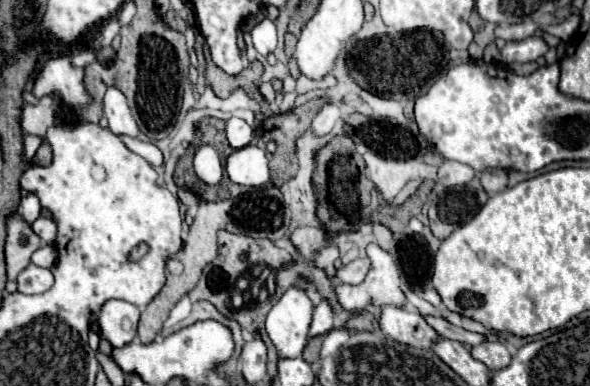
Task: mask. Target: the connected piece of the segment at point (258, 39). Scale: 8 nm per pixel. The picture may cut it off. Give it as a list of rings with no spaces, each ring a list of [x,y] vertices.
[[[263,18],[261,22],[257,22],[251,28],[251,38],[253,38],[253,46],[259,54],[267,56],[269,52],[275,50],[277,46],[277,32],[275,32],[275,24],[269,18]]]

